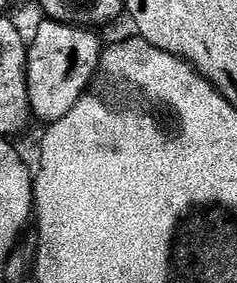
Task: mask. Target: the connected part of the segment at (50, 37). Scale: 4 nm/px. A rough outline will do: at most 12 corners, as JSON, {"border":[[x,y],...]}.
{"border":[[42,20],[28,42],[33,117],[64,120],[91,89],[104,42]]}

